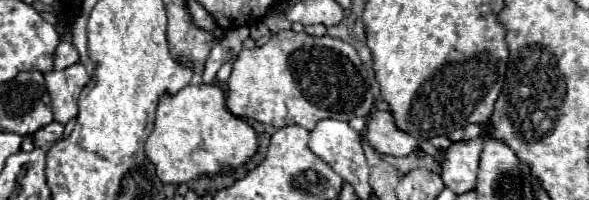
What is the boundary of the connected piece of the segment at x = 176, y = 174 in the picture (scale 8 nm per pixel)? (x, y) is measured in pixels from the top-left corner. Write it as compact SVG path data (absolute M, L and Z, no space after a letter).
M188 84L176 94L164 94L158 104L154 132L146 140L146 156L156 166L156 176L166 184L184 184L202 174L220 174L228 166L240 166L256 154L254 128L228 112L222 88L214 84Z

